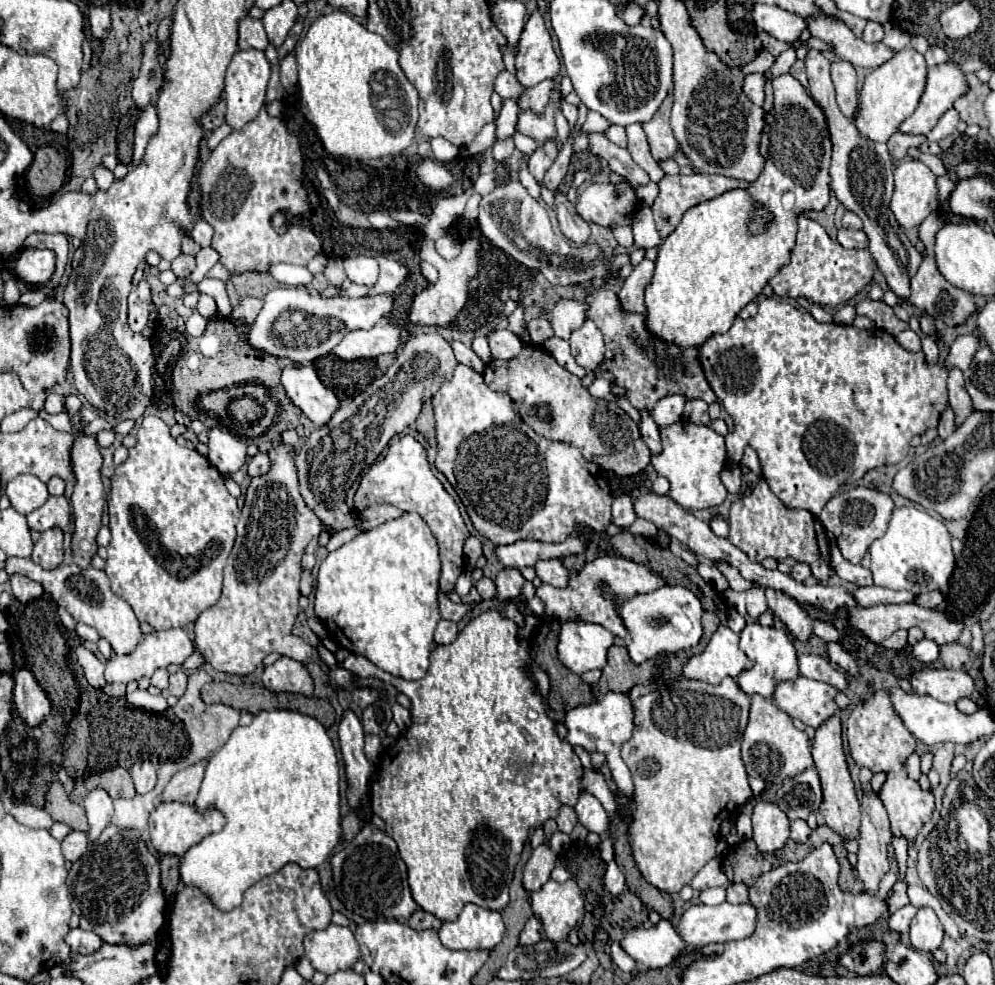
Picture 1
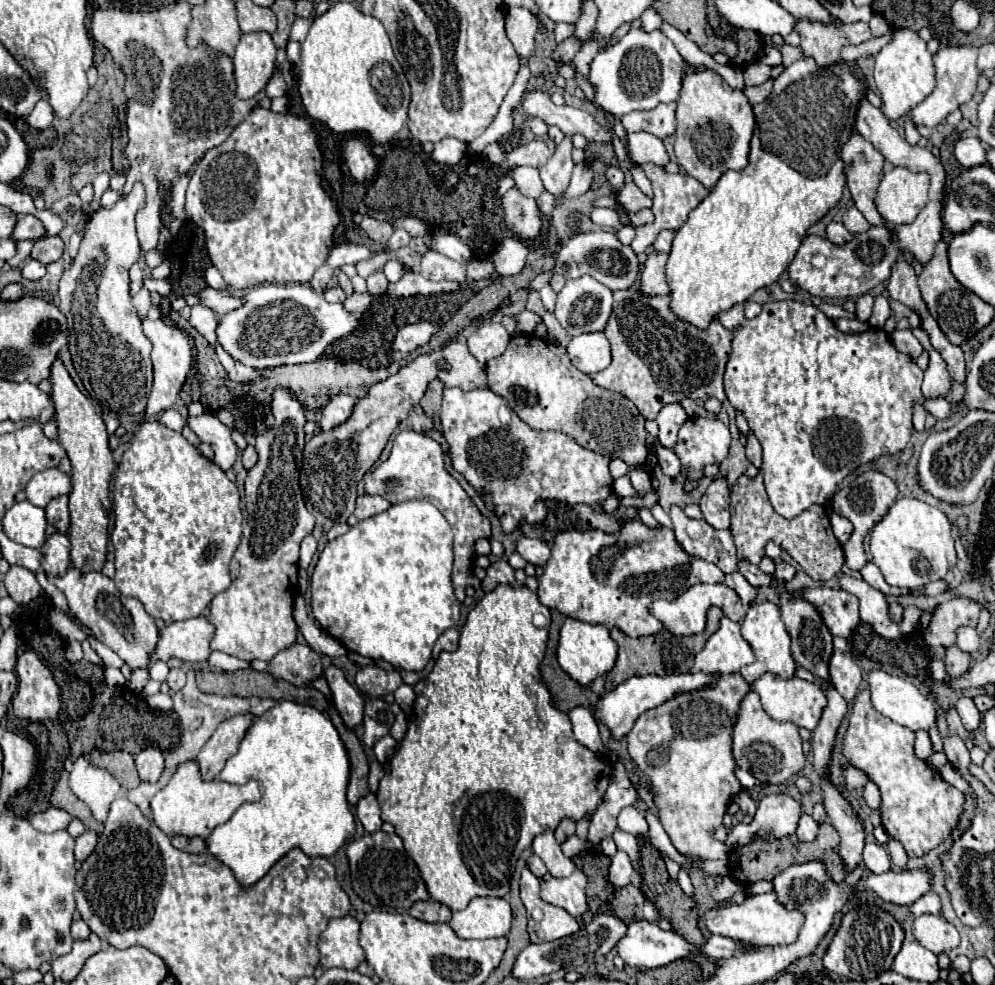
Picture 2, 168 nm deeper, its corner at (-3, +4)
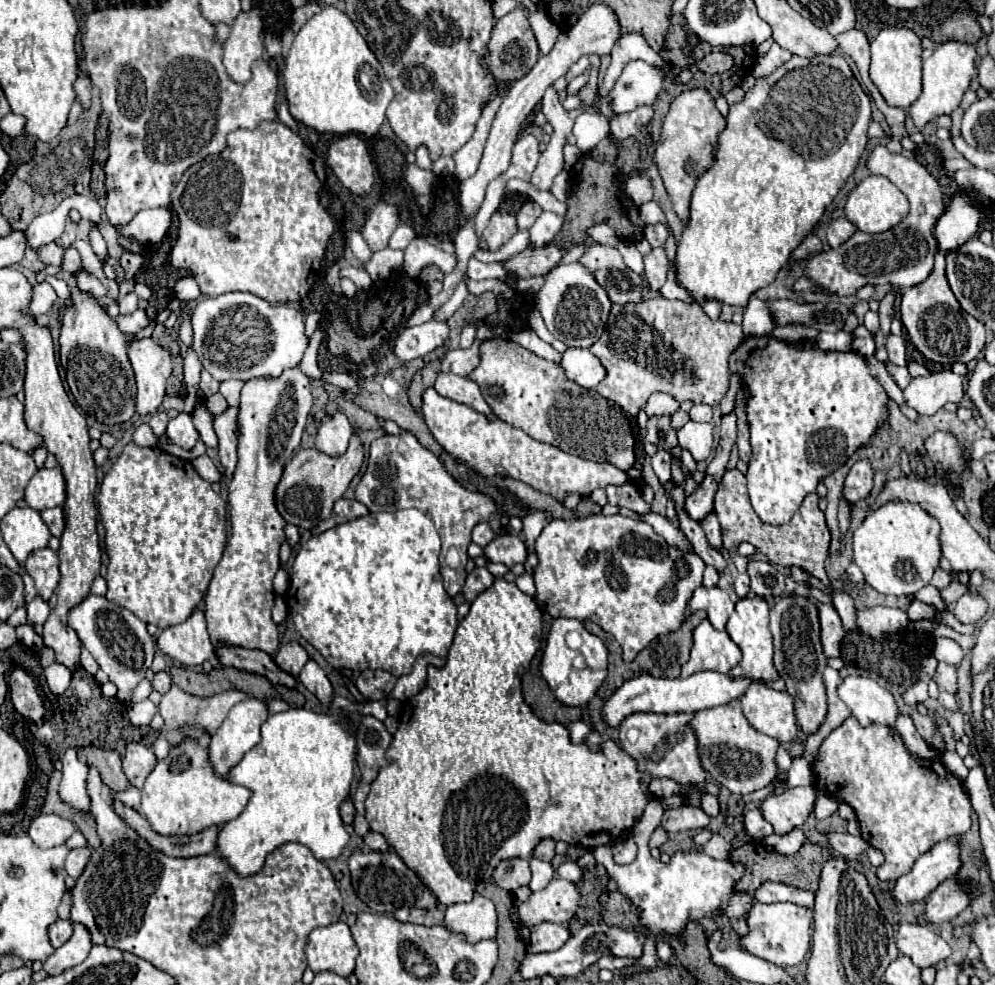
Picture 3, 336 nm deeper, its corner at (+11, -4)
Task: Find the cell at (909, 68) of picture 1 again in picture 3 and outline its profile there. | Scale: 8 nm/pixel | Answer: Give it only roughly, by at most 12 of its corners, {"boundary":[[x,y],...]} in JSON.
{"boundary":[[882,29],[870,79],[884,101],[910,107],[922,93],[922,41]]}

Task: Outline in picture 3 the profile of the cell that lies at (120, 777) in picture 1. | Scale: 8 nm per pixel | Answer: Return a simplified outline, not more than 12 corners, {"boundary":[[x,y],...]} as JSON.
{"boundary":[[88,745],[78,749],[100,771],[112,793],[130,787],[116,751]]}

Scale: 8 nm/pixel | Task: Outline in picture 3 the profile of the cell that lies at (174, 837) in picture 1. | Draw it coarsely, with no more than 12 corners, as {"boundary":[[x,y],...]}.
{"boundary":[[188,737],[158,761],[140,813],[160,835],[236,819],[250,789]]}

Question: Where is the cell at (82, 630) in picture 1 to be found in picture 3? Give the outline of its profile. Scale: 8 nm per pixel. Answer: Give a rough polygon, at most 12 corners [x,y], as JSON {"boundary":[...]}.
{"boundary":[[30,507],[2,519],[2,535],[26,573],[24,561],[48,547],[50,529]]}

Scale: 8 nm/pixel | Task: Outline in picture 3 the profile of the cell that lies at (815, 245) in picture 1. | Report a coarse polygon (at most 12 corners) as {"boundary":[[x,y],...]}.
{"boundary":[[874,147],[868,169],[910,201],[890,231],[856,231],[806,275],[844,297],[914,287],[934,269],[944,201],[916,161]]}

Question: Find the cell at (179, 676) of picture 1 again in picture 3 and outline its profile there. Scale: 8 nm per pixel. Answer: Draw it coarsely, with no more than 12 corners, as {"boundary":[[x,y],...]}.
{"boundary":[[156,673],[152,687],[160,693],[170,689],[170,675]]}

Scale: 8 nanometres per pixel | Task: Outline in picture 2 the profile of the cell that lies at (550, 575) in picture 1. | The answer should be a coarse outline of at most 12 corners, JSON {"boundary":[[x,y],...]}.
{"boundary":[[518,537],[518,553],[532,565],[544,567],[550,547],[544,541]]}

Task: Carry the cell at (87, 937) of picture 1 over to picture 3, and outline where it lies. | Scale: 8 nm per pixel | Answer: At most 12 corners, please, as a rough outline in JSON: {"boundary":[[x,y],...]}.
{"boundary":[[56,919],[48,929],[54,949],[72,937],[72,923]]}

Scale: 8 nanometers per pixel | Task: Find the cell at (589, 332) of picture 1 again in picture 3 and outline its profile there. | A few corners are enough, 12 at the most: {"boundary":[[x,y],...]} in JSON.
{"boundary":[[568,349],[562,357],[566,377],[594,389],[606,369],[590,349]]}

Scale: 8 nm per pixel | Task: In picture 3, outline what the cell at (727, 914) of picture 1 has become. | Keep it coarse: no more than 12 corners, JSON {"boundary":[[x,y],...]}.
{"boundary":[[756,903],[740,945],[778,967],[810,951],[810,911]]}

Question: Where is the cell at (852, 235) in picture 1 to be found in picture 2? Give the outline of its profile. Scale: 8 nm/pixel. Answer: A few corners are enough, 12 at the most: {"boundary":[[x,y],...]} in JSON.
{"boundary":[[832,221],[826,237],[836,245],[846,245],[852,235],[842,223]]}

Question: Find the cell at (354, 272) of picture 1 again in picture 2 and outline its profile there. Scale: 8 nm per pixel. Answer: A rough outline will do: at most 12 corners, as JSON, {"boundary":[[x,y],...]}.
{"boundary":[[384,271],[366,277],[368,291],[372,295],[386,293],[388,279]]}

